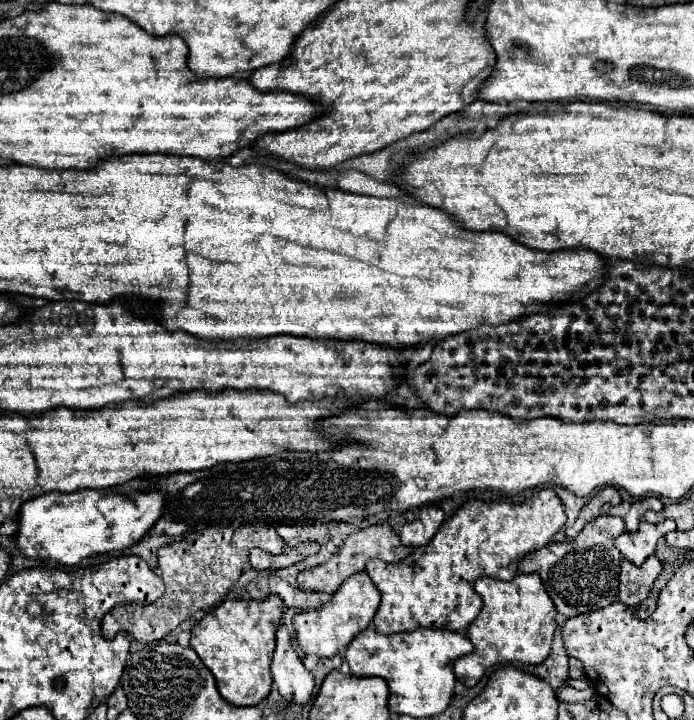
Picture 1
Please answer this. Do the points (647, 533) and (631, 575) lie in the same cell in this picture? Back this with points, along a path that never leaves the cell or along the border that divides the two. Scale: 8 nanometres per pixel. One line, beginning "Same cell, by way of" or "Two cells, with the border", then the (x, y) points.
Two cells, with the border (622, 559), (628, 559), (632, 564), (641, 566), (648, 556), (655, 555)

